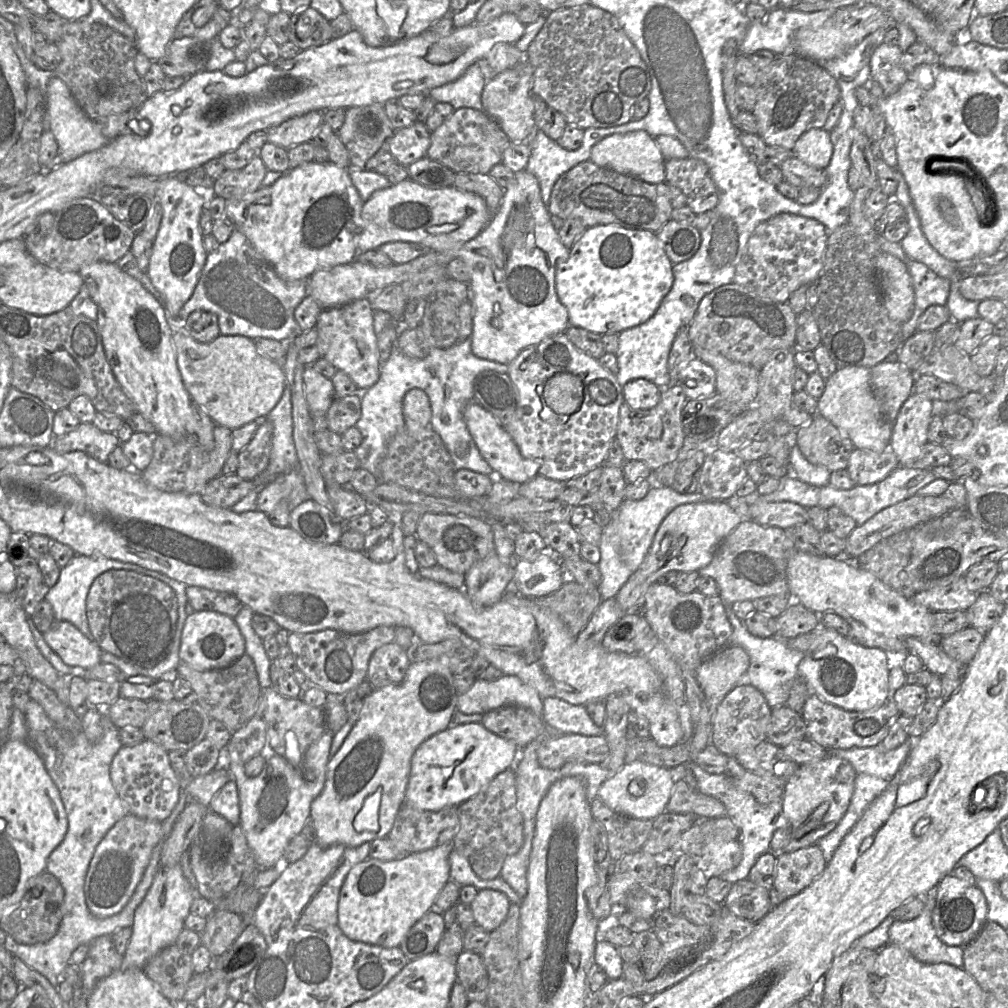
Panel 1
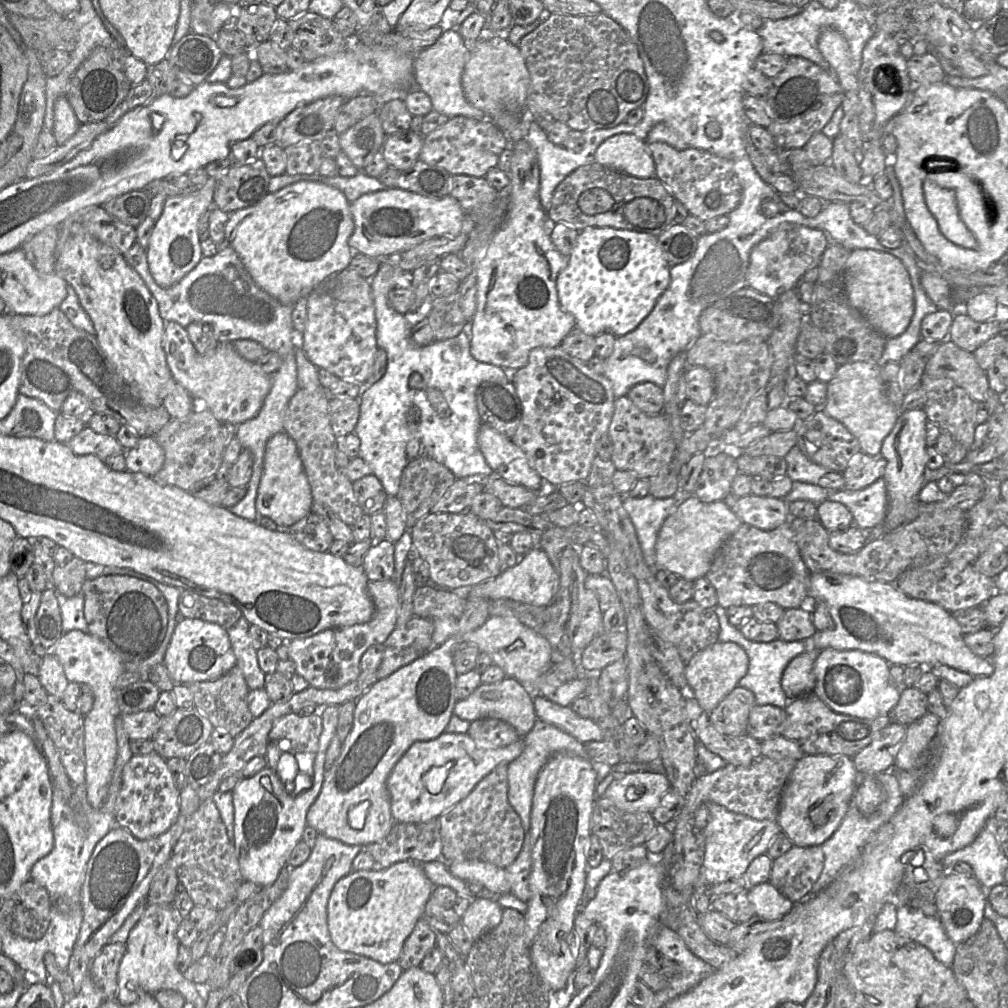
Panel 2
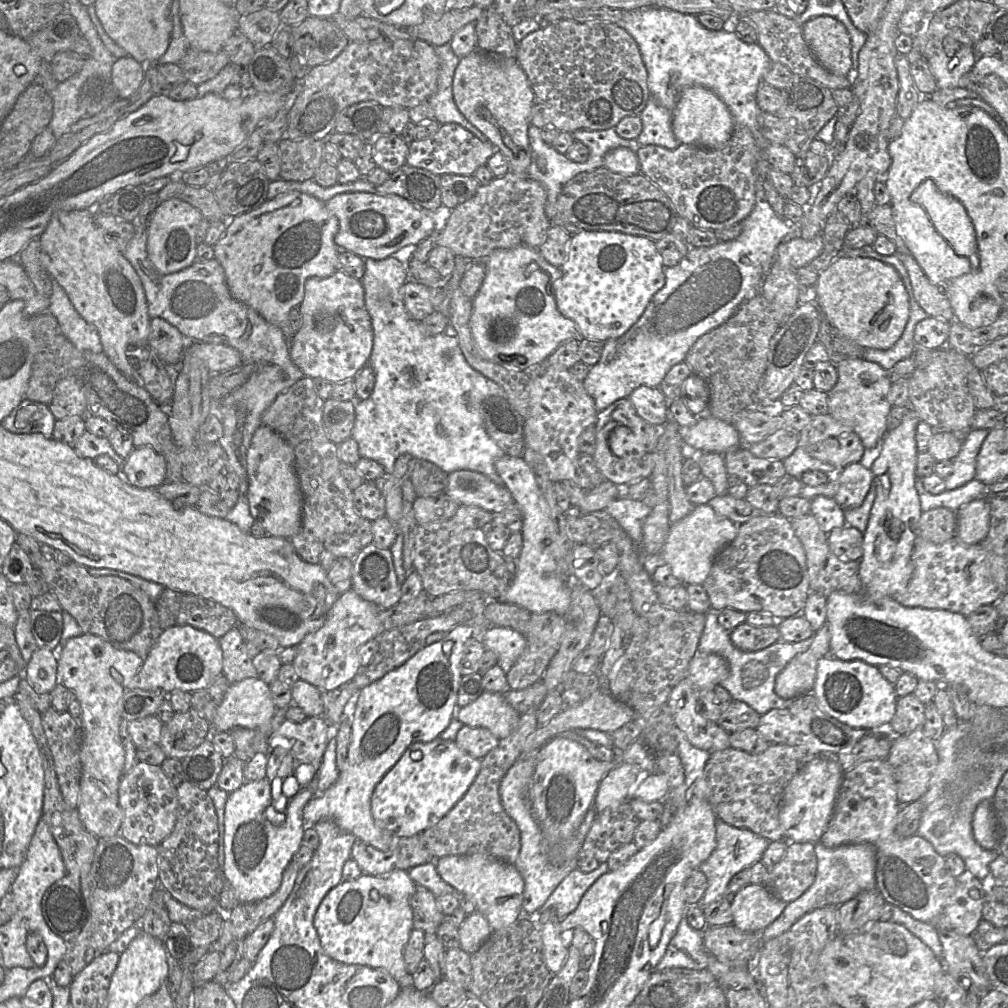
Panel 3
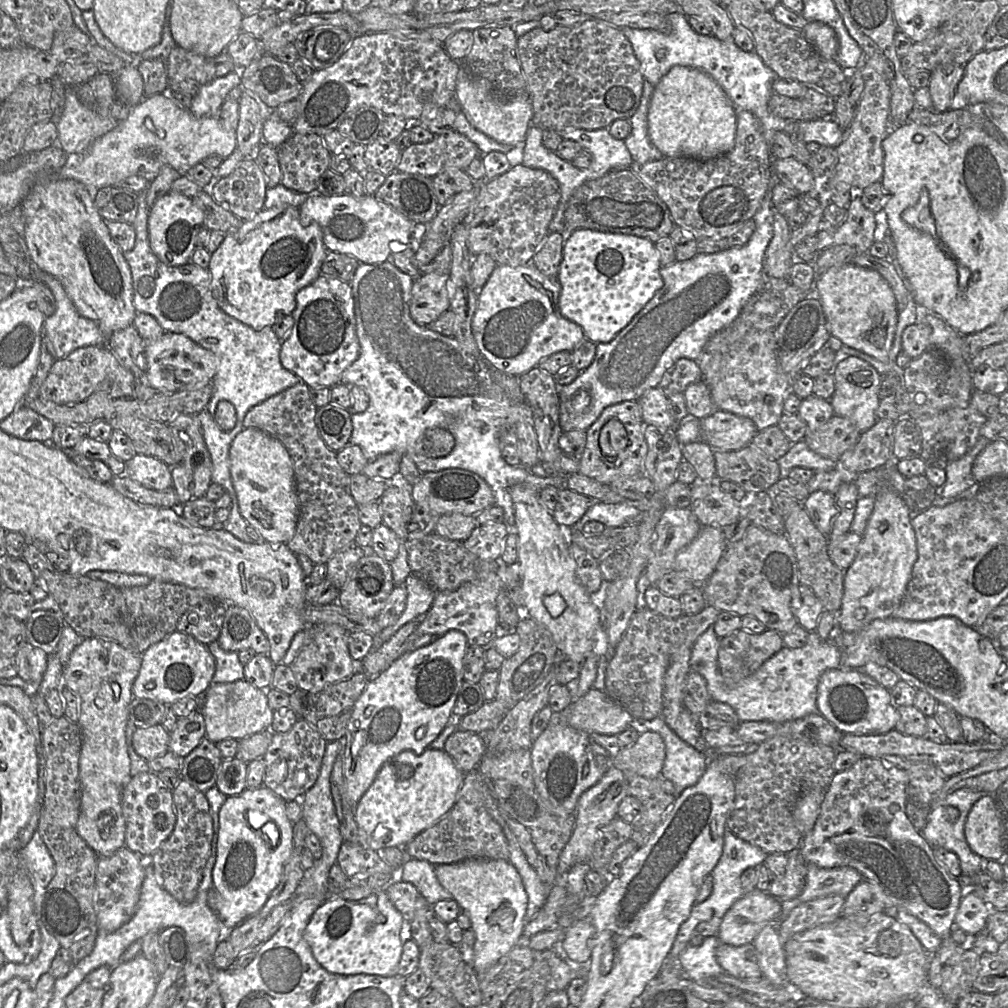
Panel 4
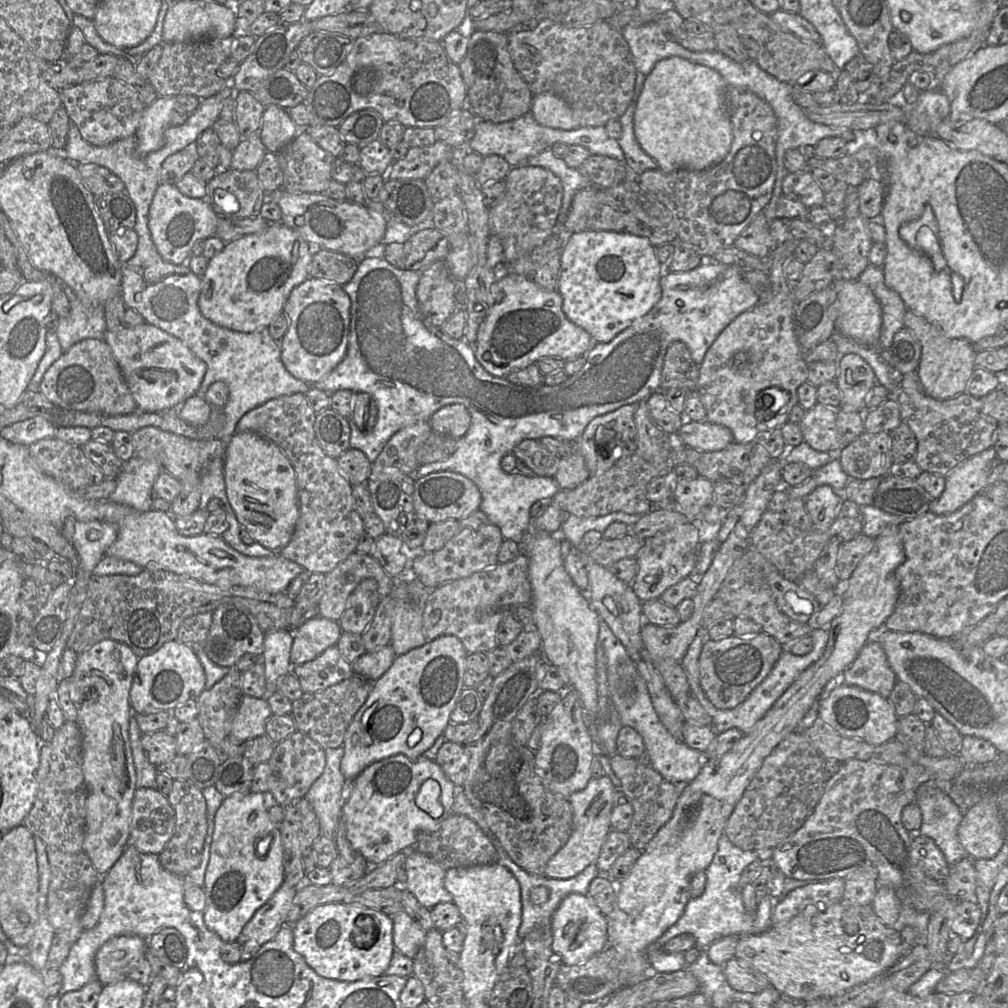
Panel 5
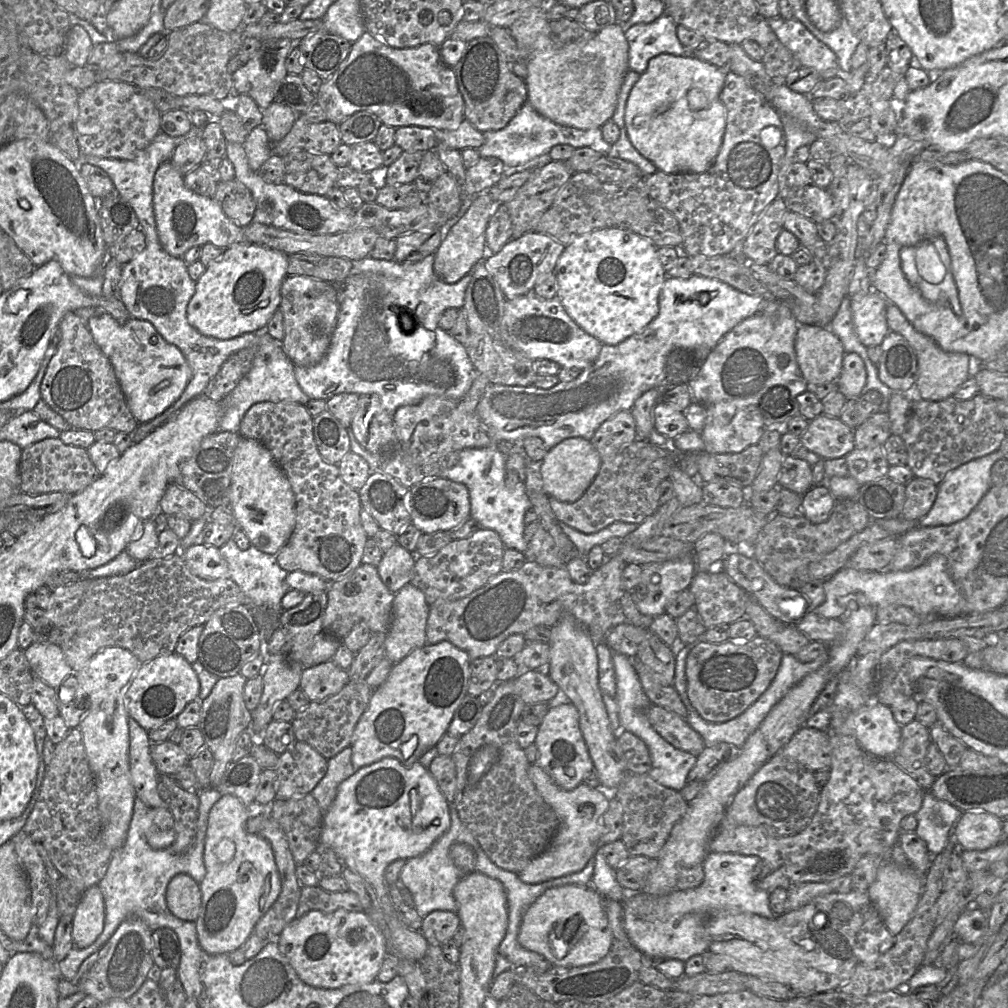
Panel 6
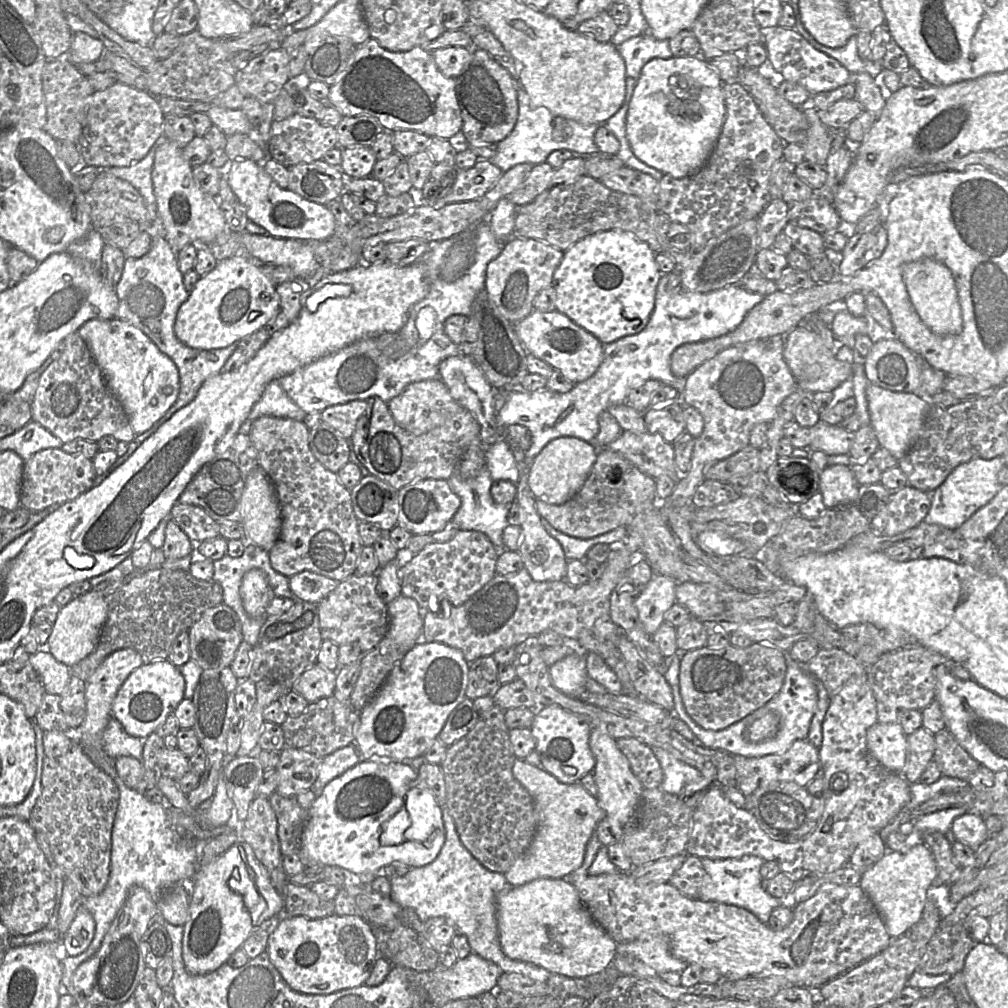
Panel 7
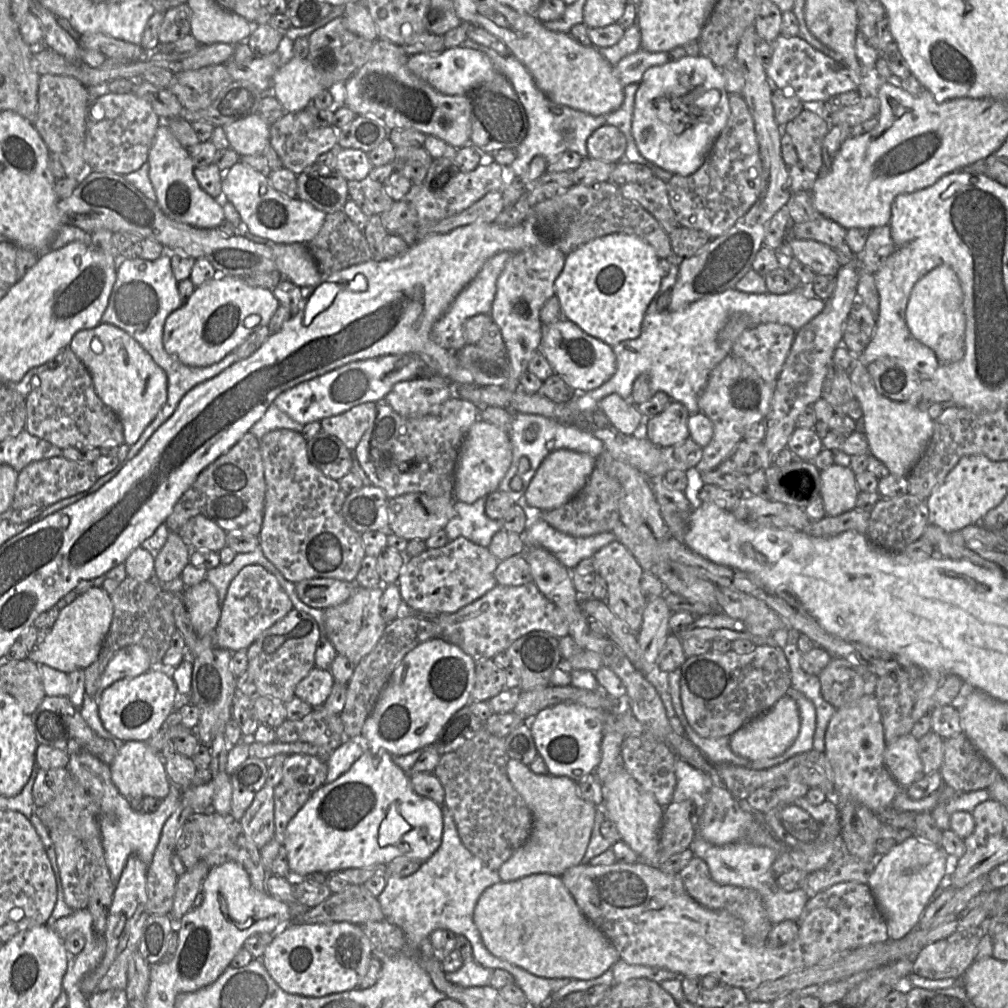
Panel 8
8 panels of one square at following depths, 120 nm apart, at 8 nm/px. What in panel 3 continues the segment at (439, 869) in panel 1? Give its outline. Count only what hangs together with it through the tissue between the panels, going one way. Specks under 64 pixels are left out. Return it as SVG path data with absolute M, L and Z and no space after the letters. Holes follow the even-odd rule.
M400 869L376 876L362 874L355 880L340 882L323 898L314 917L314 926L324 952L344 964L384 969L399 983L401 989L413 987L413 974L408 973L405 967L404 949L414 929L410 900L416 887L408 871Z

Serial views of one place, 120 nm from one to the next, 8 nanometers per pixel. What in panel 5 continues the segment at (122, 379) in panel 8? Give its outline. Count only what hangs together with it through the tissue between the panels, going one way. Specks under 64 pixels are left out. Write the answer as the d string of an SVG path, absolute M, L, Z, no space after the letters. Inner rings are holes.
M144 322L119 331L106 330L104 340L117 361L137 410L158 413L177 410L197 391L207 365L177 337Z

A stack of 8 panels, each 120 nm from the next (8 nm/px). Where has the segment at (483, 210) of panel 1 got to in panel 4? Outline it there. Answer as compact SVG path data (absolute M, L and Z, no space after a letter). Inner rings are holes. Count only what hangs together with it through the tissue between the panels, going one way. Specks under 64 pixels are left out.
M348 193L336 196L310 195L299 207L301 224L316 222L323 233L327 251L353 256L359 263L380 264L392 254L390 243L408 245L416 224L392 206L365 194L355 197Z

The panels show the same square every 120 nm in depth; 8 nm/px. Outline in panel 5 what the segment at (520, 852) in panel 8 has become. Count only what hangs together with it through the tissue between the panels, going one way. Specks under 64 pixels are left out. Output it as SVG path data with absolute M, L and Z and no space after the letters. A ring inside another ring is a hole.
M608 776L591 778L586 787L582 790L572 793L568 797L573 811L573 826L567 842L551 857L548 861L544 875L550 878L569 879L582 872L591 863L596 863L600 856L601 847L606 835L611 828L611 812L615 804L615 793L617 789Z

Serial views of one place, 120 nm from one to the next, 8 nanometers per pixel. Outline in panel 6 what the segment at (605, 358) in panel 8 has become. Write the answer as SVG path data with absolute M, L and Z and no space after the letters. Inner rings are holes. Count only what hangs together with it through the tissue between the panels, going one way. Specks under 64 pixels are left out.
M534 290L506 300L501 333L507 344L531 360L547 359L560 367L584 370L597 359L602 343L586 333L565 311L557 295L549 300L538 297Z

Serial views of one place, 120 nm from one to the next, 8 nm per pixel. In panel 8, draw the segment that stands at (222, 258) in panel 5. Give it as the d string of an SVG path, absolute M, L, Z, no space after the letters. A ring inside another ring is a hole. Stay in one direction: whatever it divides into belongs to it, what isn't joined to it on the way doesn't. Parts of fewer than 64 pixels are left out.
M218 276L196 287L190 298L167 317L162 336L164 349L187 366L210 366L233 352L253 332L267 326L279 306L278 300L269 289L251 287L245 278Z

